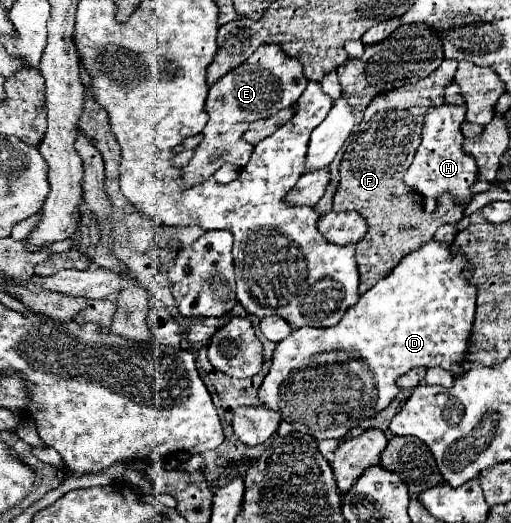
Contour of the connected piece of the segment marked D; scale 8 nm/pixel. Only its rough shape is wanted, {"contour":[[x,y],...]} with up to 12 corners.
{"contour":[[423,243],[335,327],[279,341],[259,389],[343,439],[413,367],[465,363],[477,287]]}

